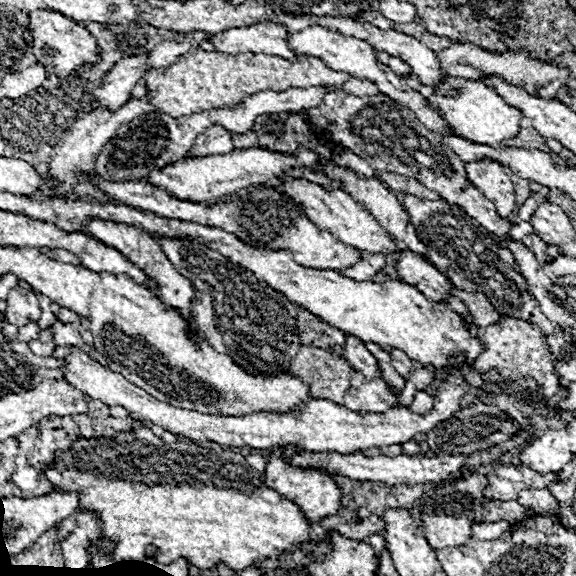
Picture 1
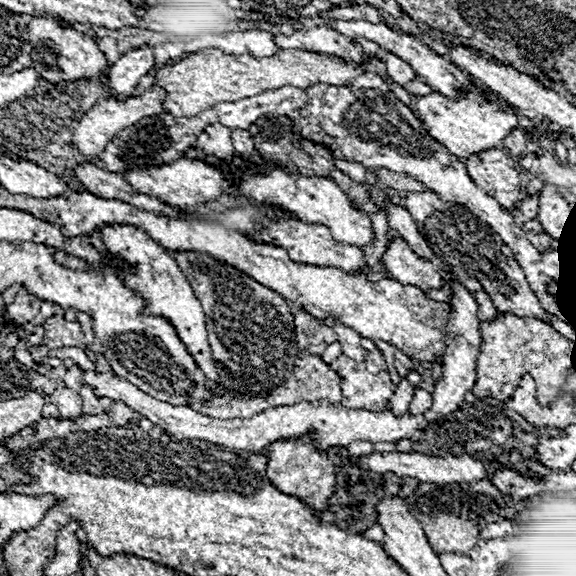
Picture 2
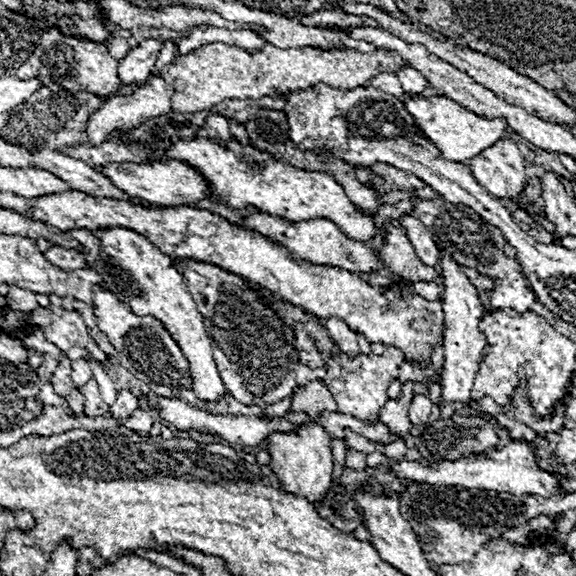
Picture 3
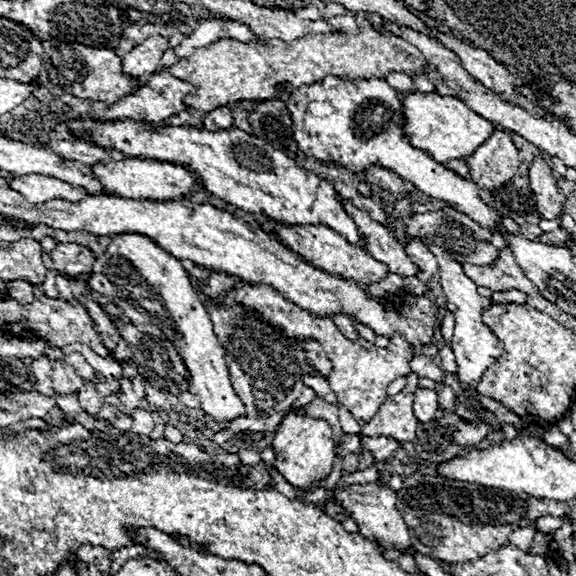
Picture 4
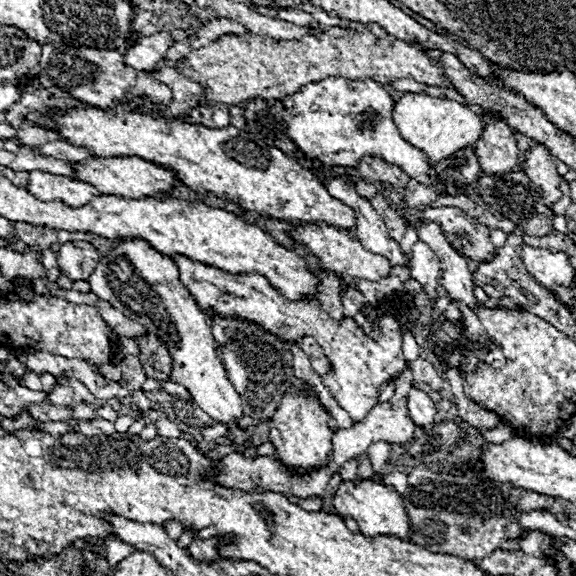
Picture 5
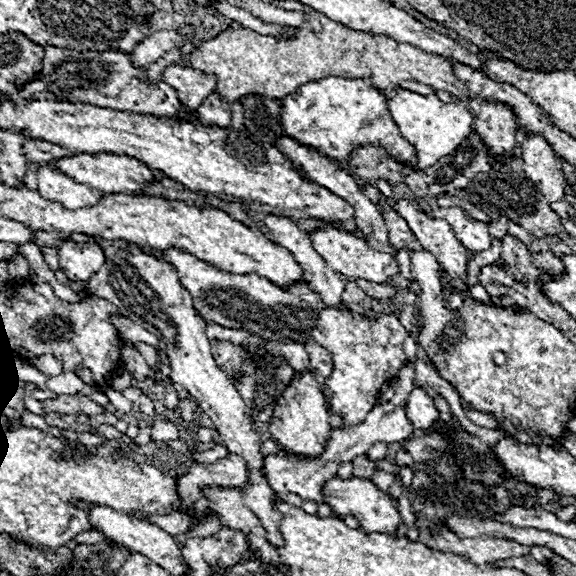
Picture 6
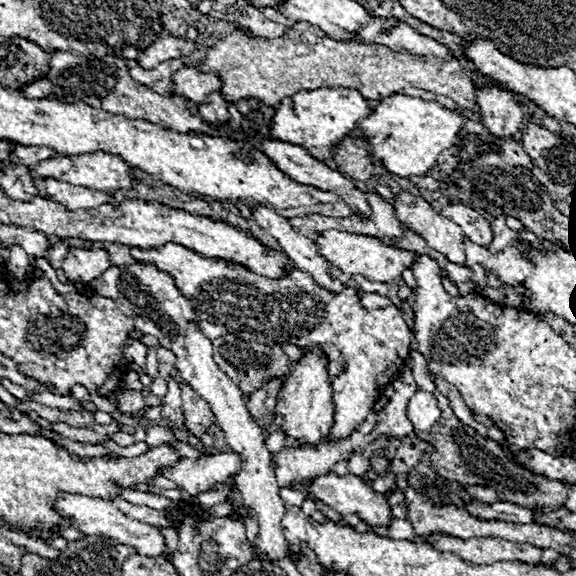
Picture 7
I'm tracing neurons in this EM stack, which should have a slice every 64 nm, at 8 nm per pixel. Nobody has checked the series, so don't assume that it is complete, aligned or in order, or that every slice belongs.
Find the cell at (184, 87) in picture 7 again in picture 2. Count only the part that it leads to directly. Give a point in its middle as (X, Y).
(104, 122)

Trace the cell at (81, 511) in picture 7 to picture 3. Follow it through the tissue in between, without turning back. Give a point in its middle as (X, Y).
(217, 575)

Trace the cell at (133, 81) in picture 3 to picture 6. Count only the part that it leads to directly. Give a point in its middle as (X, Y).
(152, 48)

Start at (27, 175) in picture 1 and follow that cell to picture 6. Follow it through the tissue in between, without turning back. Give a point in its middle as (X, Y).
(53, 187)

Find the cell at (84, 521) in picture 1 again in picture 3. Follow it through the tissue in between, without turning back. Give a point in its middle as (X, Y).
(59, 575)

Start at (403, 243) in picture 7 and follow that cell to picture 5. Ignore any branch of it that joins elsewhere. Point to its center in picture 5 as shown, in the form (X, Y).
(397, 227)

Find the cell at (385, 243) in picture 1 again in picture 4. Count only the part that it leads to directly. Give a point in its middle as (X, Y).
(244, 171)

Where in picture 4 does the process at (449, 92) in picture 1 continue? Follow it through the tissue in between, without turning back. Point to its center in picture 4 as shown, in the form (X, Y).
(444, 126)

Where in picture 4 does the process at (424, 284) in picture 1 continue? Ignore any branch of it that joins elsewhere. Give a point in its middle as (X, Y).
(379, 244)

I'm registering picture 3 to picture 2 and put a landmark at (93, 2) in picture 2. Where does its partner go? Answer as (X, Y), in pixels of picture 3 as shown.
(100, 4)

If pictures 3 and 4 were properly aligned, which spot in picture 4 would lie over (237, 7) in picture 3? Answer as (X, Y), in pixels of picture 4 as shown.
(243, 5)

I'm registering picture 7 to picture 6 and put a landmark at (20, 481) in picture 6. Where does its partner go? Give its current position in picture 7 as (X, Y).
(16, 482)

